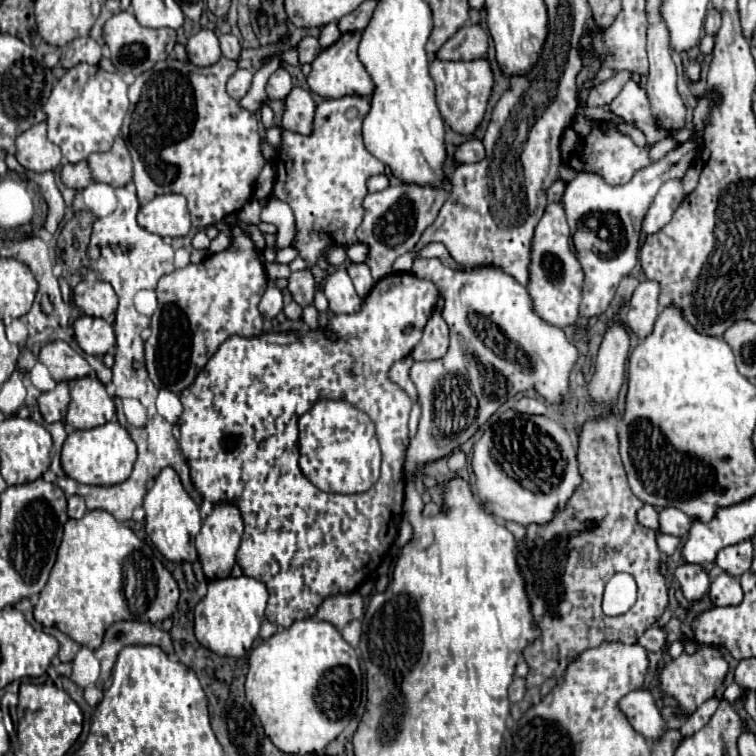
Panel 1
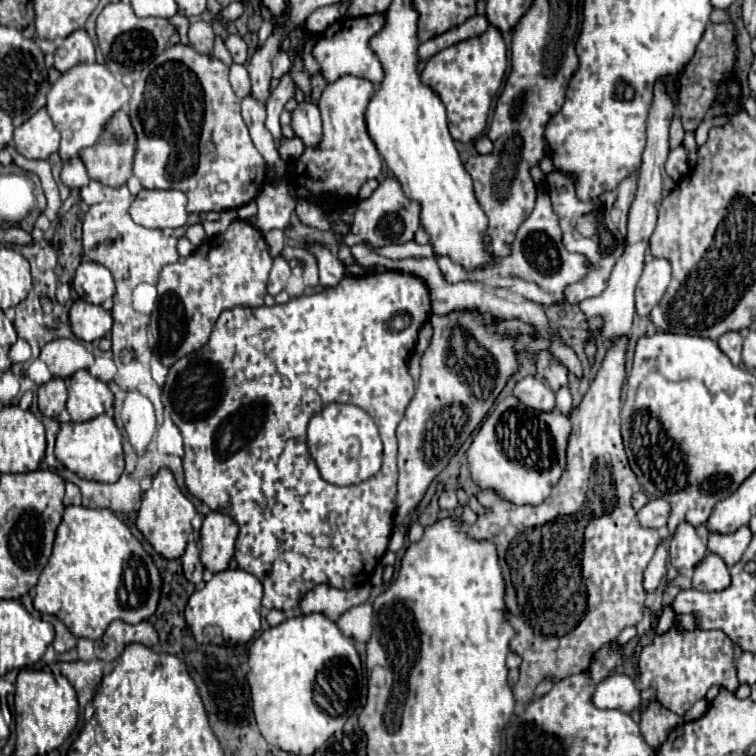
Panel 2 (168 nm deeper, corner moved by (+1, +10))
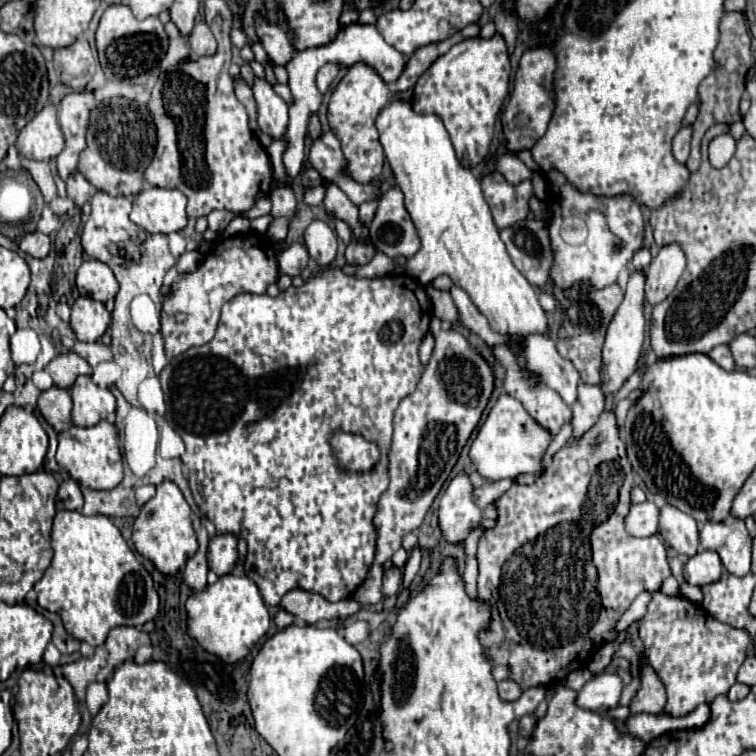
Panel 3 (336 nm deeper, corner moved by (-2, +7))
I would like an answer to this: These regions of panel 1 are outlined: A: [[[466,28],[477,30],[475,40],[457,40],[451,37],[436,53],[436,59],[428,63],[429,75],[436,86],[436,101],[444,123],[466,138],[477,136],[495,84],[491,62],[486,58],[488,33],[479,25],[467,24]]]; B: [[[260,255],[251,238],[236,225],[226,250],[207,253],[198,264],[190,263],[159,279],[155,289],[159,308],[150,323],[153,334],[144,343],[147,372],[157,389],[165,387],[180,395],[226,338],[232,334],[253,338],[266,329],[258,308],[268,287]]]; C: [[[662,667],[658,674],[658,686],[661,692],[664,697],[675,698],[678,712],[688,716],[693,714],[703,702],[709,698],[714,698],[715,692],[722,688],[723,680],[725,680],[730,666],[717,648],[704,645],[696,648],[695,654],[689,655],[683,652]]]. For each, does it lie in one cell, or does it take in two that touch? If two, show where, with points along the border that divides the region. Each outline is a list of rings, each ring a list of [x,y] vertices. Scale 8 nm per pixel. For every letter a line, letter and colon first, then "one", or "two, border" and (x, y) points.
A: two, border (485, 57), (481, 56), (469, 60), (436, 59)
B: one
C: one

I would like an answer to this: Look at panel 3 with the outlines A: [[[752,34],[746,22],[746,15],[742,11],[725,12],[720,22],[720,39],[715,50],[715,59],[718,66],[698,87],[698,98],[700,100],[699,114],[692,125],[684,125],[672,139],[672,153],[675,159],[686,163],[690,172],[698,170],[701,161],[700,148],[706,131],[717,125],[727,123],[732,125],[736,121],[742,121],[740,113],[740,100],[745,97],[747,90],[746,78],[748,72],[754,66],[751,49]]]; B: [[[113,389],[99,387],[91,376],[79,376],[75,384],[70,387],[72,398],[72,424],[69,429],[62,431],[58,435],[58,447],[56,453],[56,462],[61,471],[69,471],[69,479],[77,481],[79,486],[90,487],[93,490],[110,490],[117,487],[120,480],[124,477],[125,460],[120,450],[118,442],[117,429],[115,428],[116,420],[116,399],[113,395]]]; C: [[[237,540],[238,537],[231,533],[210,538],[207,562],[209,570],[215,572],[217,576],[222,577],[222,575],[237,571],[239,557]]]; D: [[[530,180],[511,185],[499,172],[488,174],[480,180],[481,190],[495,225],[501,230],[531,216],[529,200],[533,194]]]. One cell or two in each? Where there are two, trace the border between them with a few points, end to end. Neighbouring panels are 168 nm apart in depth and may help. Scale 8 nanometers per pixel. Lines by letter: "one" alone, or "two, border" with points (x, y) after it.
A: two, border (692, 125), (689, 154), (686, 162)
B: two, border (112, 422), (103, 419), (90, 426), (72, 424)
C: one
D: one

